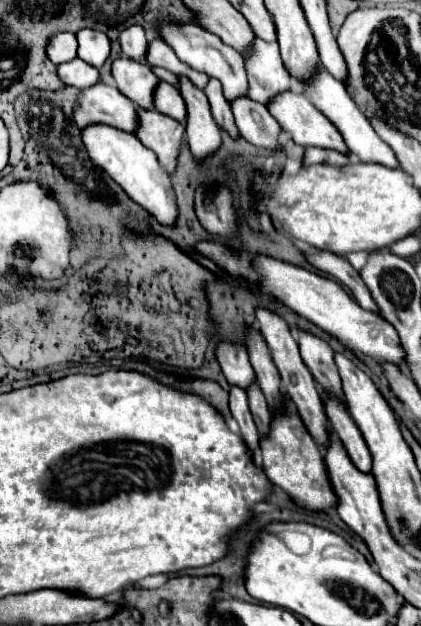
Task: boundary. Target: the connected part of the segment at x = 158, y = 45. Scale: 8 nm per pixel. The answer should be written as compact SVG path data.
M161 38L149 40L149 52L145 54L145 62L147 62L149 66L167 68L167 70L171 70L171 72L177 74L177 76L183 74L183 76L187 76L189 80L193 80L193 84L199 86L199 88L205 88L205 84L207 84L207 80L209 80L207 74L195 72L193 68L189 68L187 64L183 64L183 62L175 56L173 48L169 48L169 44L165 44Z

